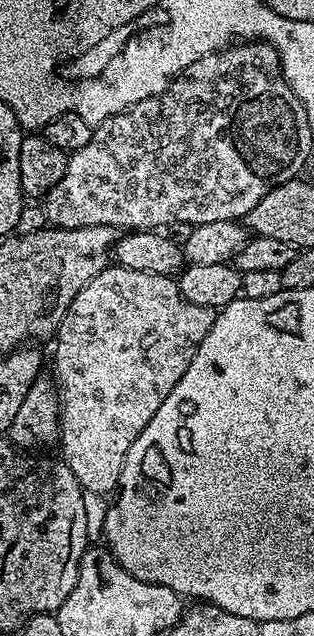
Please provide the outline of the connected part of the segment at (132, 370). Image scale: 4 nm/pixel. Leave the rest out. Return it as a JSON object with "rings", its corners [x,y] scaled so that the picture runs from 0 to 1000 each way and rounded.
{"rings":[[[373,415],[322,425],[242,459],[242,472],[229,472],[169,533],[166,594],[191,608],[191,720],[229,736],[264,772],[290,778],[360,778],[373,772],[408,704],[433,698],[433,686],[471,673],[471,660],[484,660],[510,635],[535,629],[535,616],[561,610],[573,591],[599,585],[624,547],[650,541],[650,528],[662,528],[675,516],[685,492],[675,484],[586,472],[551,436],[433,428]]]}

